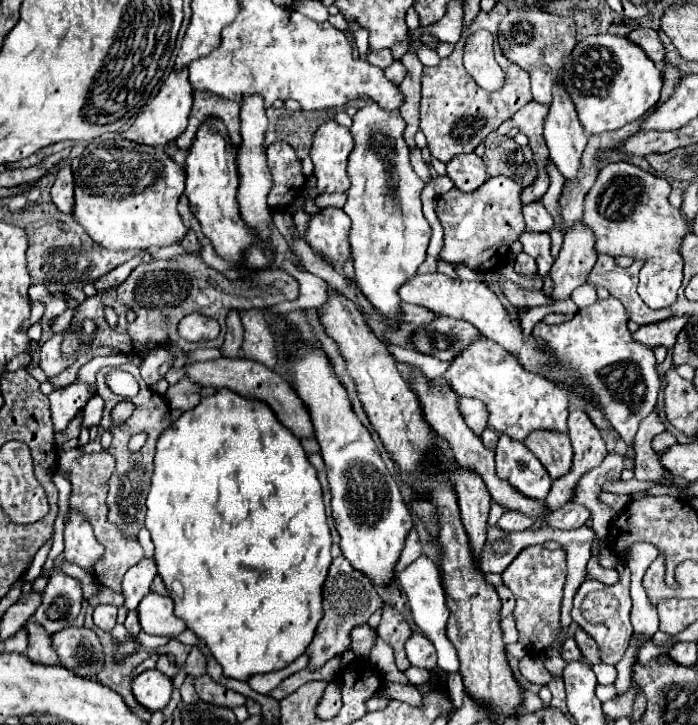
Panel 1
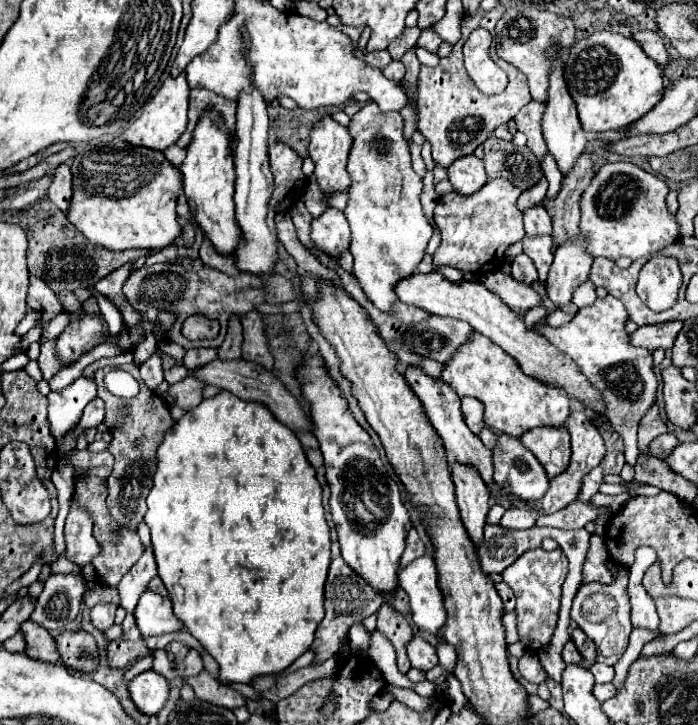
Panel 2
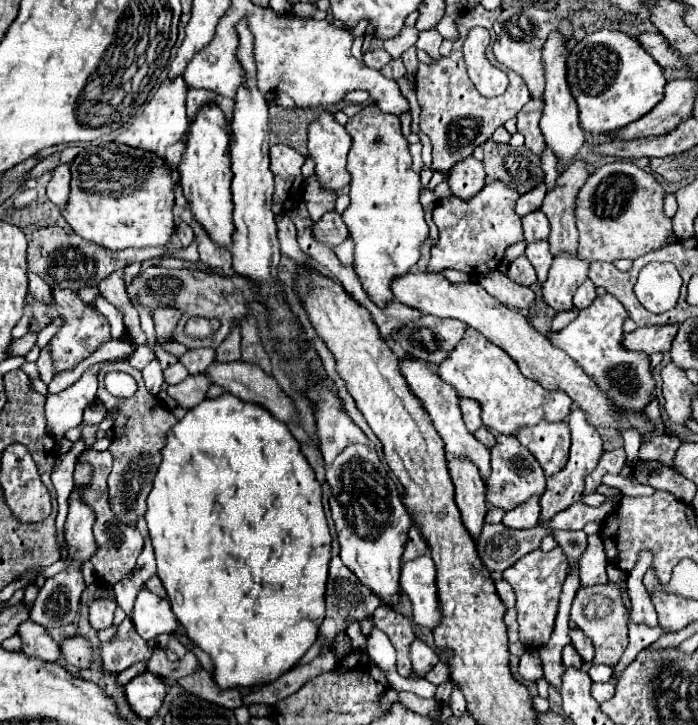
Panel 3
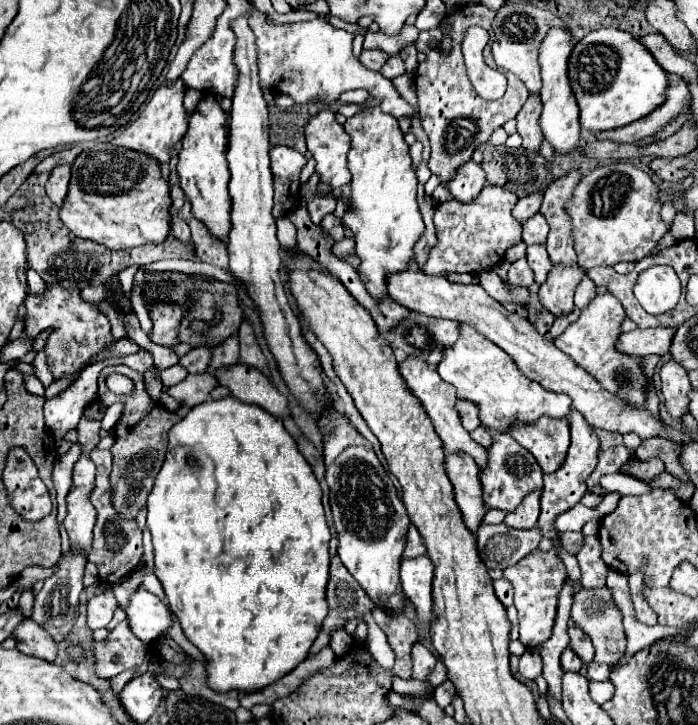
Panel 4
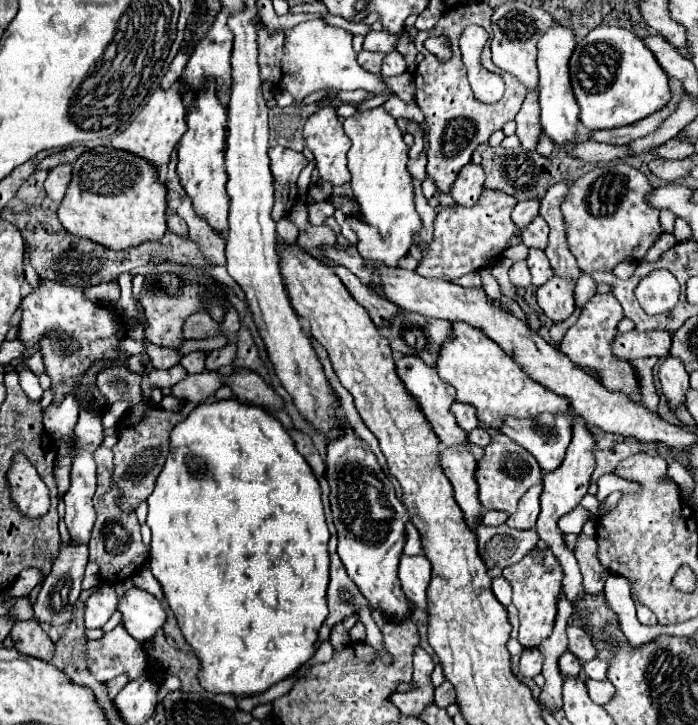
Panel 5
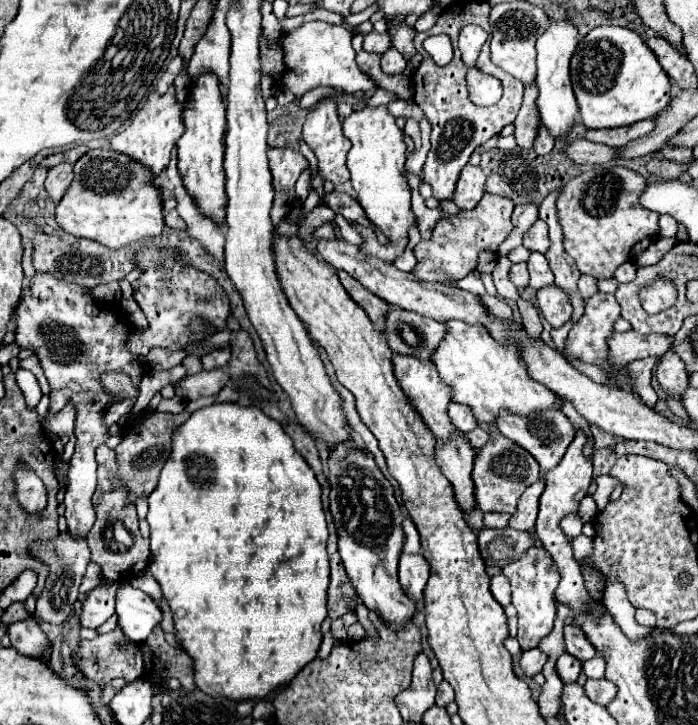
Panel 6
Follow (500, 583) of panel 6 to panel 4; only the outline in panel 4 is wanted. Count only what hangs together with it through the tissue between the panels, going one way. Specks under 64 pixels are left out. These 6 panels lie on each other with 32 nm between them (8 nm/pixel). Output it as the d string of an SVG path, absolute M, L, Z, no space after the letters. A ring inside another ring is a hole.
M500 578L500 580L494 580L494 590L496 590L496 596L498 596L498 600L508 608L508 606L512 606L514 604L514 594L512 594L512 586L504 580L504 578Z

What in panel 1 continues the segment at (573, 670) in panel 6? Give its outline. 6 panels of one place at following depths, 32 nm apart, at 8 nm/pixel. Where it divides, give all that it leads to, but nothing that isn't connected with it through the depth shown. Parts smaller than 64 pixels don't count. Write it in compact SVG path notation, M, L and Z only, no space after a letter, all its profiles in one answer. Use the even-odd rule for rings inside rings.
M568 636L566 642L562 644L562 658L564 658L566 662L572 662L572 660L580 660L580 658L582 658L582 652L580 652L574 636Z

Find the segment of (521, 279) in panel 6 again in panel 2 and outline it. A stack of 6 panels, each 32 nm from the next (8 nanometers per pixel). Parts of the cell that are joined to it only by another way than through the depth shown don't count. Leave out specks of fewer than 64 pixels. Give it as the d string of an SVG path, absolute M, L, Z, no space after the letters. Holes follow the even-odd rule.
M520 254L520 256L514 258L514 262L512 262L512 276L516 280L522 280L522 282L528 282L528 284L538 280L536 266L532 264L532 260L526 254Z

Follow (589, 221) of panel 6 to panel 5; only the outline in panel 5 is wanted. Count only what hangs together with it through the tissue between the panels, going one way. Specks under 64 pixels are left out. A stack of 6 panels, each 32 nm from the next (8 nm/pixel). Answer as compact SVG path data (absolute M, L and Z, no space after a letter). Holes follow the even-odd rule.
M628 164L598 166L572 184L562 212L564 220L568 220L568 244L582 272L590 274L596 268L614 270L620 262L640 260L640 256L654 246L664 230L658 208L650 206L646 200L652 188L648 176Z

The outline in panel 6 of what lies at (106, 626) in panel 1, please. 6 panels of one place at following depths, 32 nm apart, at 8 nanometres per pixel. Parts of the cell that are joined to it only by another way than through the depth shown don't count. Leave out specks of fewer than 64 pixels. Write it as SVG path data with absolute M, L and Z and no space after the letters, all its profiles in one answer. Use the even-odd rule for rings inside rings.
M102 580L82 604L82 626L84 628L98 628L102 626L112 614L116 606L116 588L118 584L108 584Z

